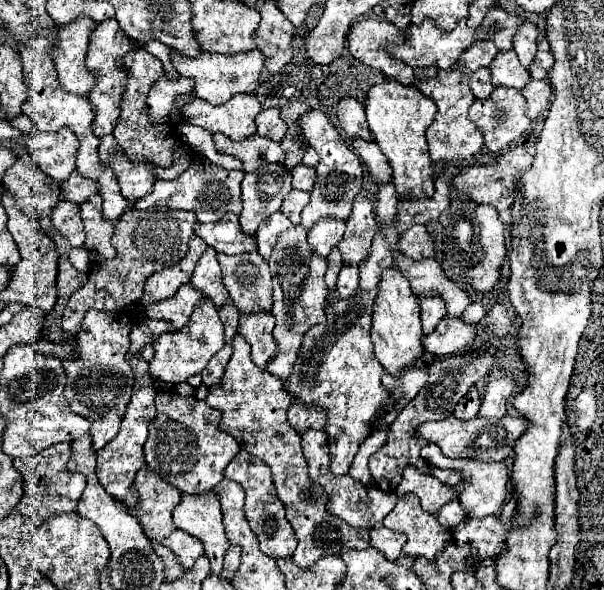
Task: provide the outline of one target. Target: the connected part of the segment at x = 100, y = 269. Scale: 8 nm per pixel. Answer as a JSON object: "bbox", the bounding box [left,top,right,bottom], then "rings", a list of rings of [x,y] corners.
{"bbox":[61,208,197,336],"rings":[[[153,208],[153,210],[129,210],[125,212],[117,224],[113,234],[113,246],[117,256],[113,260],[105,260],[91,268],[89,282],[79,288],[67,302],[63,312],[61,328],[65,334],[73,336],[79,332],[83,316],[87,310],[107,310],[117,312],[127,304],[133,304],[143,294],[143,284],[155,272],[175,266],[189,250],[189,240],[195,236],[197,218],[193,212],[171,210],[171,208]]]}

